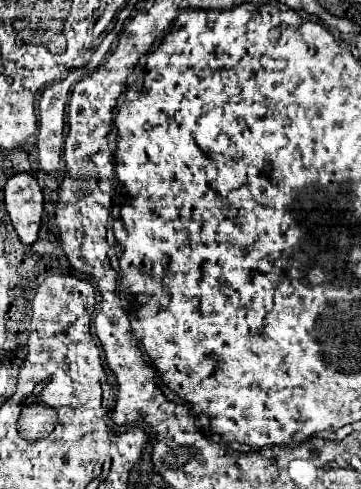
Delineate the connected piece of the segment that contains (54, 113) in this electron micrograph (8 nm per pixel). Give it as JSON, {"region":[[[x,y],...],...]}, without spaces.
{"region":[[[71,72],[65,81],[47,87],[39,99],[39,165],[43,171],[55,171],[61,165],[63,153],[63,129],[65,129],[65,105],[69,91],[82,79]]]}

